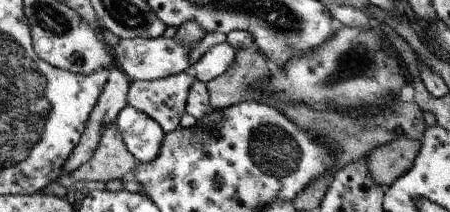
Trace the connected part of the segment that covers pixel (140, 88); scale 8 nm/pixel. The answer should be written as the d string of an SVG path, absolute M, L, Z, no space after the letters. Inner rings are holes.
M181 71L157 80L134 80L126 102L152 116L164 128L164 133L180 129L180 119L186 112L189 89L197 81L192 71Z

